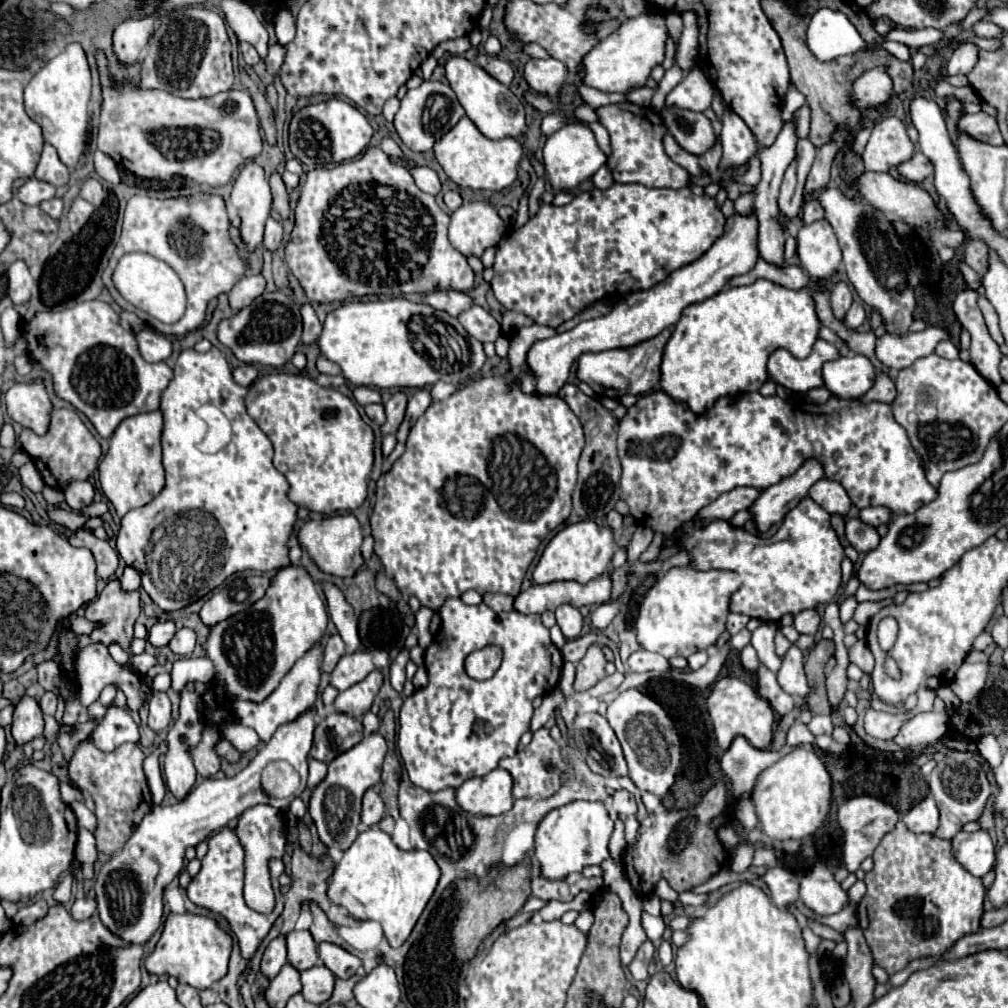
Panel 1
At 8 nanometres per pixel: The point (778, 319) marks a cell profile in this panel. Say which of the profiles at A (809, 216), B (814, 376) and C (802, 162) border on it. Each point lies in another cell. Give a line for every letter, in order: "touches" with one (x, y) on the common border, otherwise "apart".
A: apart
B: touches (790, 353)
C: apart

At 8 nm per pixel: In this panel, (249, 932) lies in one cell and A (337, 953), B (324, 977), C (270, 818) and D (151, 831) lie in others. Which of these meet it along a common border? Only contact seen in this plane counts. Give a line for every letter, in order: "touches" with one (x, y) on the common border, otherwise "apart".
A: apart
B: apart
C: touches (243, 877)
D: touches (217, 830)

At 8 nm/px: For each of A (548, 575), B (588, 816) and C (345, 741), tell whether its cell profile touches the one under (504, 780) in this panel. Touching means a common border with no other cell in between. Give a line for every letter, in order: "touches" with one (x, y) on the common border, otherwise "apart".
A: apart
B: apart
C: apart

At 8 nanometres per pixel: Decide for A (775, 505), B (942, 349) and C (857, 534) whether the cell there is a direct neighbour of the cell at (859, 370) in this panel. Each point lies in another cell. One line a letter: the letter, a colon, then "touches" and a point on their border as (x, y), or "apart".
A: apart
B: apart
C: apart

